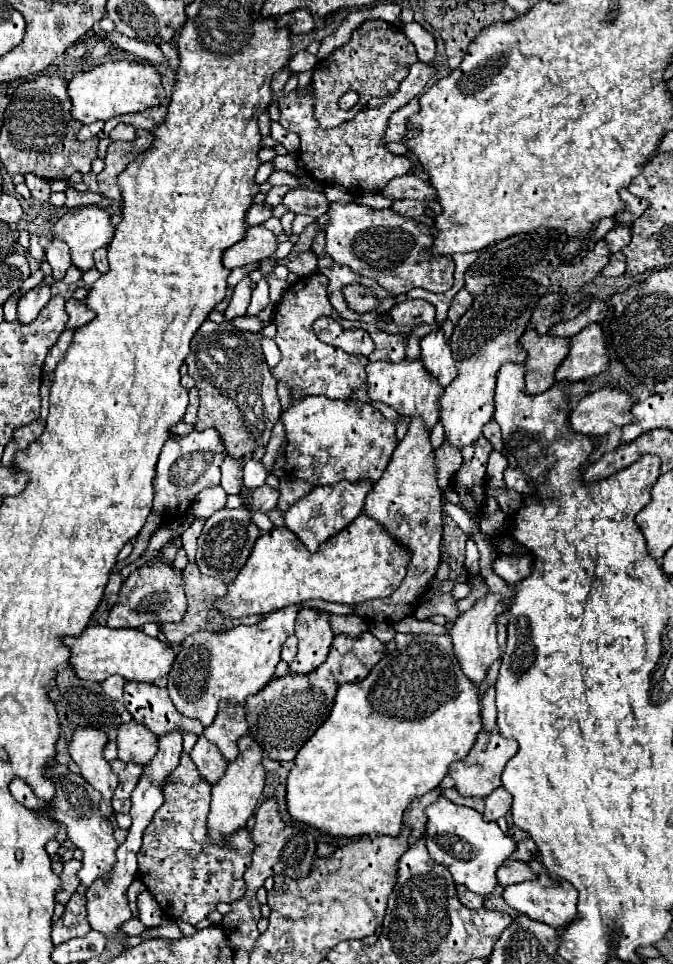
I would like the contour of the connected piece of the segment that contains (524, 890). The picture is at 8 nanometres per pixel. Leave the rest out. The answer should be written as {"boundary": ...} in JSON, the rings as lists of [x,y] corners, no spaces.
{"boundary":[[[536,860],[530,862],[530,866],[536,866],[536,870],[540,870],[540,878],[536,880],[530,880],[530,882],[520,882],[516,886],[506,886],[504,888],[504,900],[510,908],[518,910],[520,914],[526,914],[538,922],[544,922],[548,926],[554,926],[556,930],[564,930],[574,918],[576,918],[576,898],[578,898],[578,892],[568,882],[562,881],[559,884],[554,884],[552,878],[548,876],[544,866]]]}

